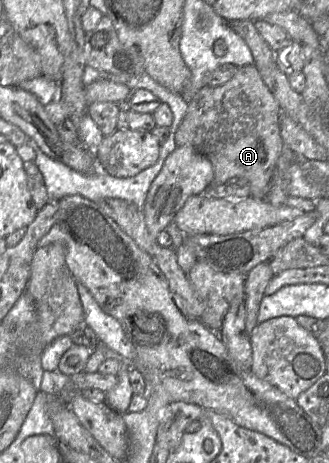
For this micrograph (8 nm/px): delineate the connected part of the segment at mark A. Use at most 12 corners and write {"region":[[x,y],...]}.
{"region":[[256,66],[204,86],[175,132],[211,186],[244,177],[265,199],[284,146]]}

